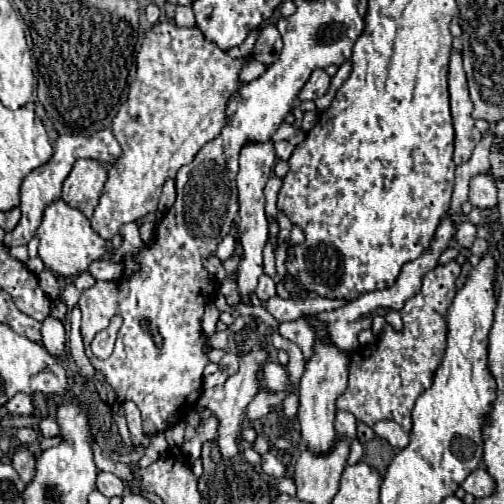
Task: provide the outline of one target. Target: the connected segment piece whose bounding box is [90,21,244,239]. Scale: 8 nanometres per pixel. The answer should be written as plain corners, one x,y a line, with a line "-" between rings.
172,21
156,23
144,37
142,47
136,57
136,77
130,85
126,103
120,105
112,119
112,131
122,145
122,155
108,169
108,181
104,187
104,197
92,215
92,227
104,239
112,239
118,227
132,223
142,215
154,213
162,195
162,185
166,179
176,177
176,171
188,165
196,153
214,137
220,135
224,127
224,111
232,93
242,85
238,73
244,67
244,59
230,59
216,43
208,41
202,31
178,27

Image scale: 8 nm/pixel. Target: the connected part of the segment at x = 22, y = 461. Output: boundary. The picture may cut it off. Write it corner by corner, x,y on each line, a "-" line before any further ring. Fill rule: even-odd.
18,447
12,457
12,467
18,471
24,483
30,483
34,475
34,455
26,447

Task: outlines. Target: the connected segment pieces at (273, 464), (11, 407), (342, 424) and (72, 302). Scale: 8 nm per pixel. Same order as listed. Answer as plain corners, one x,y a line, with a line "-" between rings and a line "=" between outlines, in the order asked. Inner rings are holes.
266,451
266,453
262,455
262,471
264,471
266,475
274,477
274,479
280,479
280,477
284,477
286,467
284,467
284,463
282,463
272,451
=
24,393
14,395
4,407
6,407
6,411
8,411
10,415
30,415
32,409
34,409
30,395
24,395
=
336,411
336,431
346,437
356,437
356,417
350,411
=
68,283
68,285
62,289
62,293
60,293
60,301
62,301
68,309
74,309
74,307
78,305
78,299
80,299
80,291
78,291
72,283

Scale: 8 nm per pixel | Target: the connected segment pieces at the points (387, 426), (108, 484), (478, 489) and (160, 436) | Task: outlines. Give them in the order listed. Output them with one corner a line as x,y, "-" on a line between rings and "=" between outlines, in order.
378,421
372,425
374,433
388,441
392,447
398,447
398,449
404,449
408,445
408,433
394,421
=
98,473
96,489
106,497
116,497
116,495
122,495
124,481
112,473
=
474,469
462,483
462,489
466,493
472,493
474,497
488,497
494,493
494,481
488,475
486,469
=
160,432
150,436
151,443
146,449
144,457
138,462
141,467
147,467
156,461
160,455
168,450
168,443
165,432

